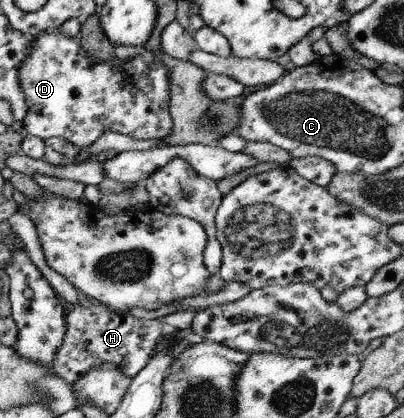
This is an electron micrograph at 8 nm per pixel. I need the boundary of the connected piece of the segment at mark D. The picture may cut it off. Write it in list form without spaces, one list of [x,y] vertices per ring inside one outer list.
[[[59,30],[40,32],[40,36],[32,40],[28,56],[24,56],[18,67],[20,90],[24,92],[24,102],[28,108],[21,126],[30,136],[36,136],[42,141],[50,137],[64,139],[78,151],[80,148],[88,148],[106,130],[134,140],[163,139],[170,134],[172,122],[168,110],[168,70],[155,55],[158,50],[152,54],[144,50],[130,60],[114,57],[108,62],[96,62],[94,56],[86,56],[78,39],[68,38],[60,34]]]

